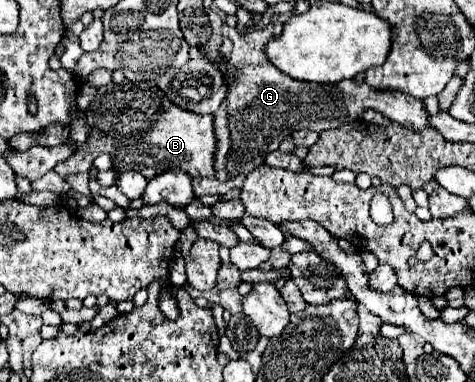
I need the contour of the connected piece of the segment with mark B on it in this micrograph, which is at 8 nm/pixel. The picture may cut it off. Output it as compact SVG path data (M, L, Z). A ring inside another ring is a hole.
M130 81L130 99L94 99L86 111L92 137L82 145L70 161L62 161L54 171L62 177L86 173L90 161L100 153L108 153L118 171L138 171L146 179L170 169L182 169L190 177L216 177L216 133L214 115L196 115L178 109L154 81Z

